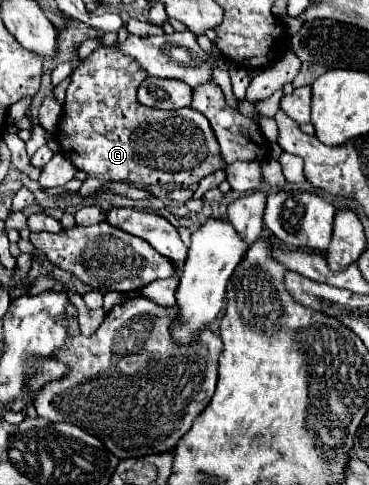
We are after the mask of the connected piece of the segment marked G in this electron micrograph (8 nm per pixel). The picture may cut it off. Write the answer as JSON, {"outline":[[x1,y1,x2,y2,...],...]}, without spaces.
{"outline":[[104,46,80,60,72,72,56,140,62,142,64,156,88,174,80,188,82,196,98,194,110,182,198,184,204,176,224,168,206,116,194,108,166,112,138,102,138,86,147,76,136,60]]}

